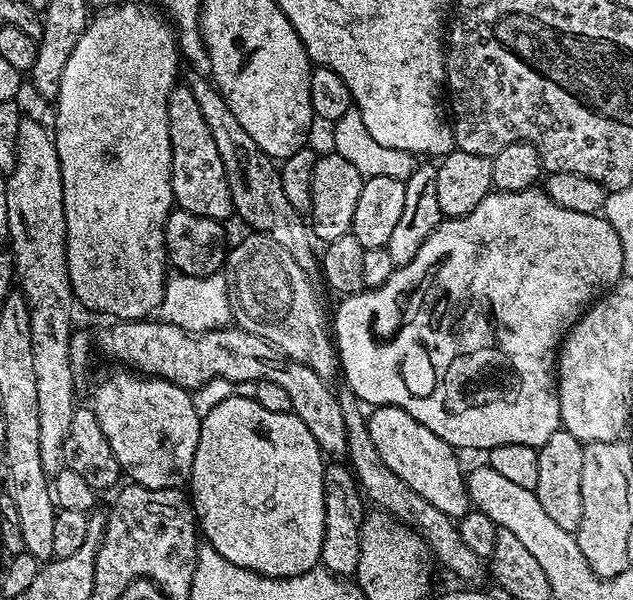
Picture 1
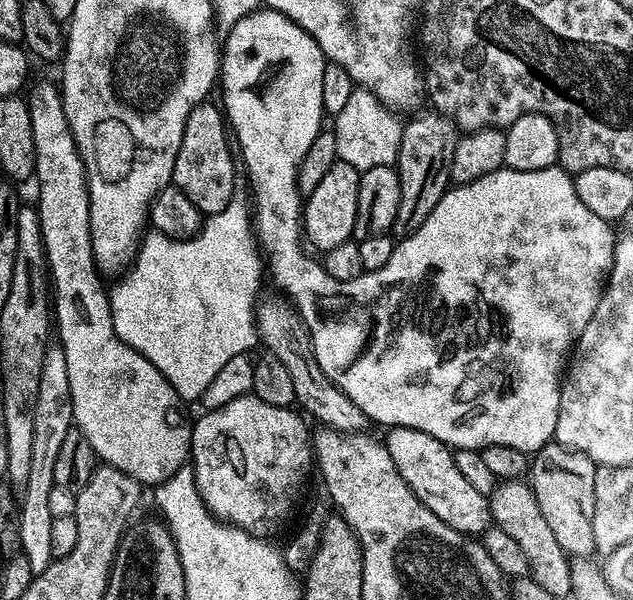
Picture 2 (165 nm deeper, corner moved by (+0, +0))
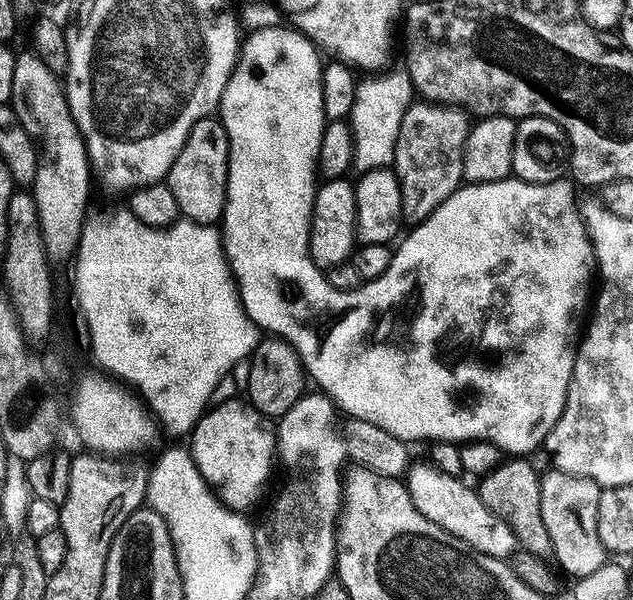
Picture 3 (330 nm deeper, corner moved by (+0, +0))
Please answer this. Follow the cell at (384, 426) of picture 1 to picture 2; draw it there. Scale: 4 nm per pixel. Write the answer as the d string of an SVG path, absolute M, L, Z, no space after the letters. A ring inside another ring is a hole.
M392 426L387 432L386 447L390 458L394 458L394 466L431 515L433 512L442 523L449 524L456 532L483 534L488 531L493 523L489 497L474 490L474 486L466 482L462 470L458 470L456 457L449 445L413 428Z

